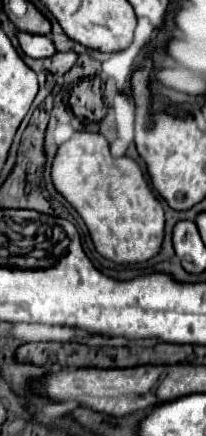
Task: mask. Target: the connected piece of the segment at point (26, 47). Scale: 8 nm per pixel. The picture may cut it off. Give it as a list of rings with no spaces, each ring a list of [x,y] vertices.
[[[16,33],[22,51],[32,59],[46,59],[56,53],[56,47],[50,37],[44,35],[30,35],[30,33]]]

